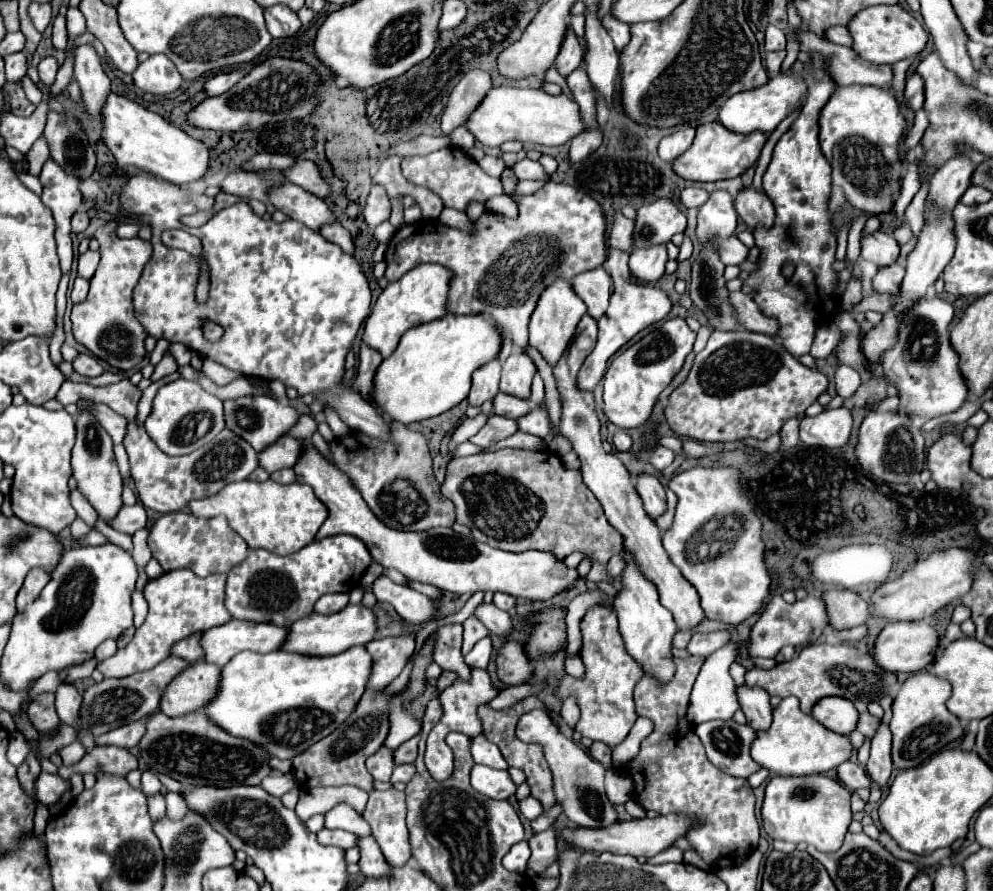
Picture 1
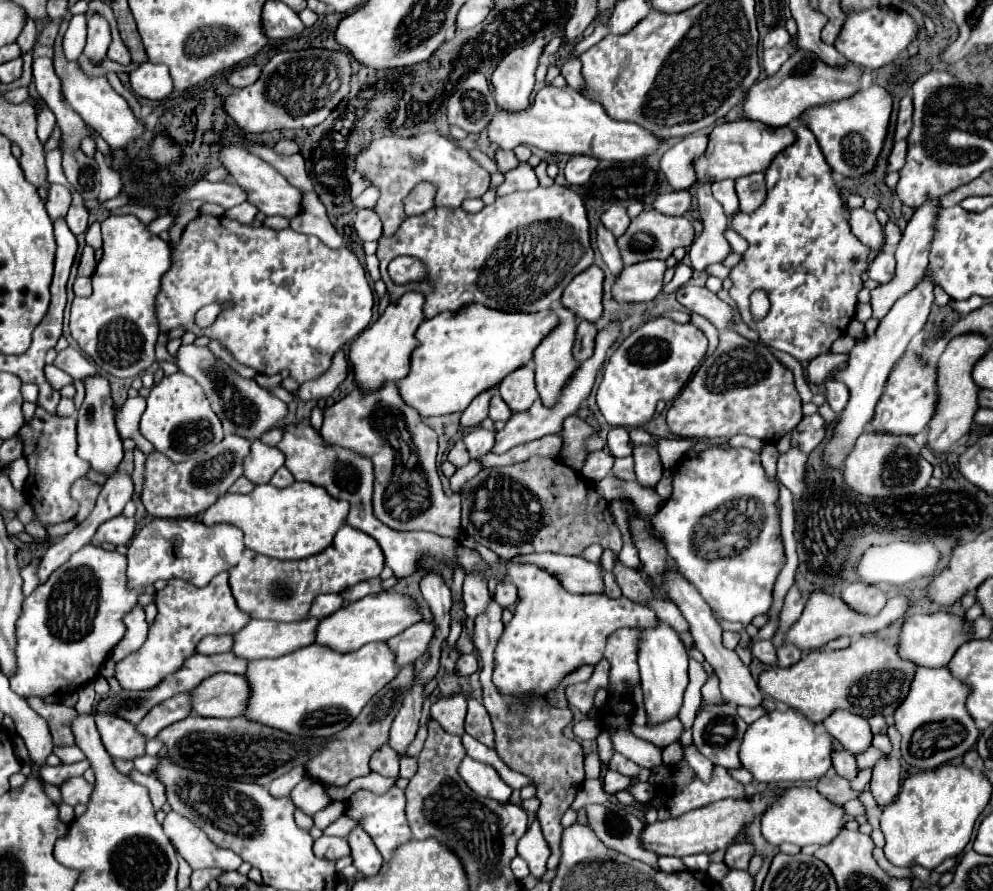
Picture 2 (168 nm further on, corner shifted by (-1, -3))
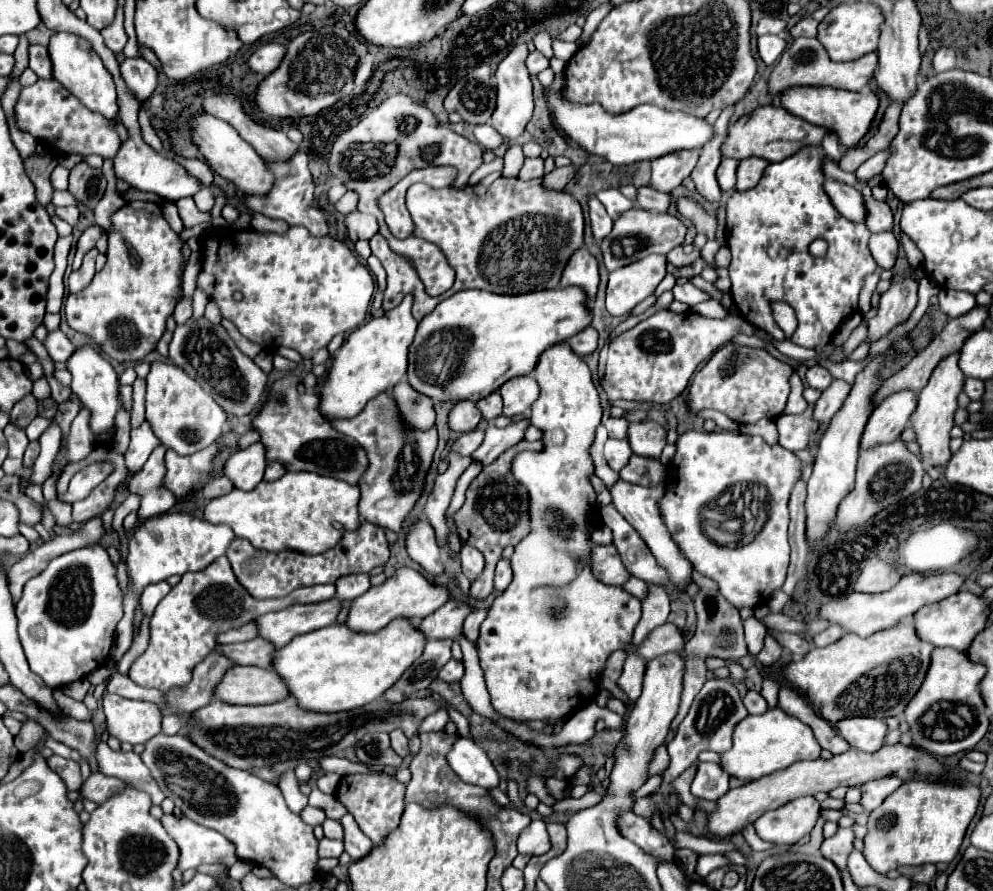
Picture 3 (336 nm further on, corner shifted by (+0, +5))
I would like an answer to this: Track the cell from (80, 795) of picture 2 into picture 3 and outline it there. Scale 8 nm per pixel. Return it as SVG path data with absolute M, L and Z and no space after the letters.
M91 774L87 782L83 782L81 786L83 794L87 800L95 802L95 804L101 804L103 800L119 794L125 790L125 782L119 780L119 778L111 778L111 776L105 776L105 774Z

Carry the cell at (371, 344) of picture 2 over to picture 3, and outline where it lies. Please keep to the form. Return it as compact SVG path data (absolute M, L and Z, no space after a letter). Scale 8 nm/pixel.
M405 296L397 308L385 312L383 318L371 318L369 322L361 324L343 342L319 392L319 412L327 422L331 422L331 418L353 418L371 398L391 390L405 378L407 350L417 330L417 320L411 316L411 304L413 296Z

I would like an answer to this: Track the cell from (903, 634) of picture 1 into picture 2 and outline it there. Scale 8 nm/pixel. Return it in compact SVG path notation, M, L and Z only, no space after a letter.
M936 612L926 616L910 616L906 618L902 632L898 636L898 654L900 658L926 668L944 668L960 644L970 640L970 632L964 630L964 620L948 612Z

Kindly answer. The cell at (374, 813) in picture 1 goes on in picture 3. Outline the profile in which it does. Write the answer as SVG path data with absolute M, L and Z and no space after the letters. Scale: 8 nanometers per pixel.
M349 774L341 778L341 784L337 788L337 798L349 808L359 828L367 838L371 838L373 844L381 844L383 838L391 830L395 830L395 826L399 826L405 806L403 794L405 786L399 784L395 776L385 776L385 774Z

